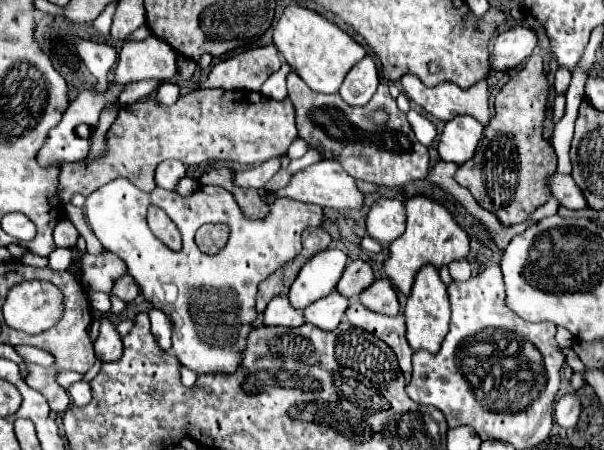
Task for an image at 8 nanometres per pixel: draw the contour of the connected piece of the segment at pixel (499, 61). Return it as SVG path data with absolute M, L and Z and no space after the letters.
M518 24L514 28L508 28L496 38L494 52L492 52L492 66L490 76L494 70L514 70L518 68L526 58L530 58L532 50L536 48L538 34L524 24Z

